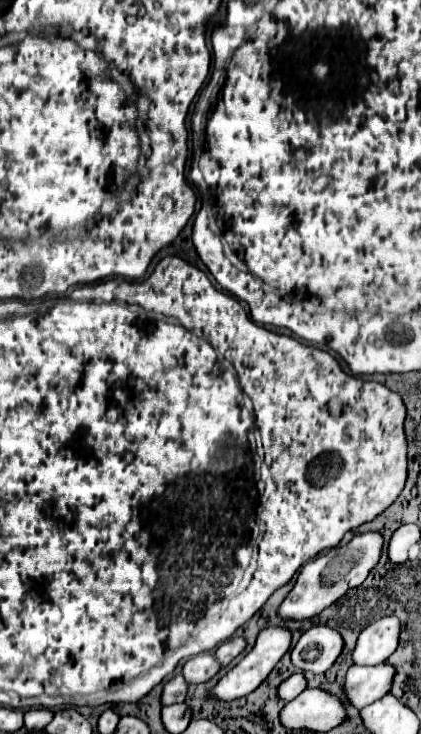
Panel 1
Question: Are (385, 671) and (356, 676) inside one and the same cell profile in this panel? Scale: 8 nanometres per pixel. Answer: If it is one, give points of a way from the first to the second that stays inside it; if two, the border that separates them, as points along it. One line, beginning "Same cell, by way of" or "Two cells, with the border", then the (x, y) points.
Same cell, by way of (370, 682)

